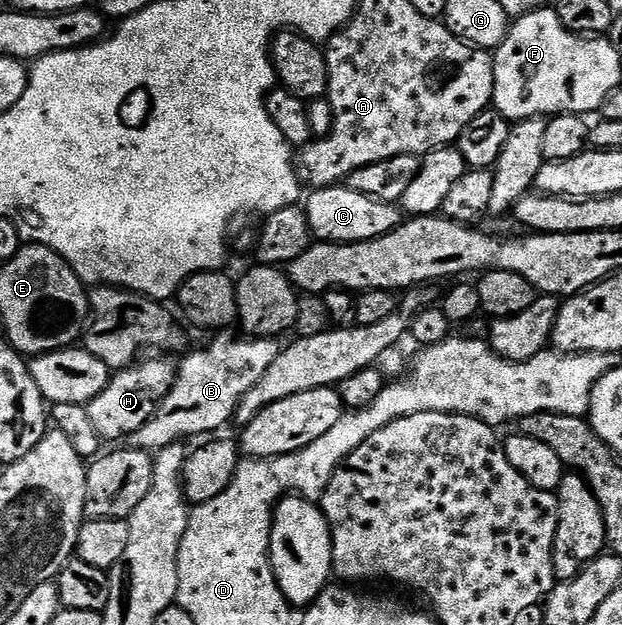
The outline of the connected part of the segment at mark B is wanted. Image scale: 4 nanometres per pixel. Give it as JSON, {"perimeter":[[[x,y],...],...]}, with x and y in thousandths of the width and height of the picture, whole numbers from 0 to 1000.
{"perimeter":[[[359,530],[341,538],[346,541],[322,565],[307,565],[294,579],[286,579],[278,619],[248,664],[217,693],[215,717],[254,722],[293,707],[293,699],[344,694],[339,693],[344,686],[376,669],[384,642],[410,618],[413,606],[426,600],[426,587],[445,574],[452,552],[441,539],[376,539],[375,534]]]}

